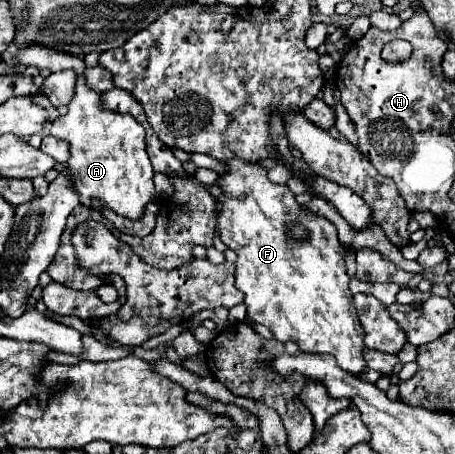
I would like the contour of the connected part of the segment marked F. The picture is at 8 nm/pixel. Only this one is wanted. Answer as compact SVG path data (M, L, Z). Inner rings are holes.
M240 159L228 161L230 171L220 177L220 189L224 197L224 209L218 217L220 239L226 247L230 247L236 255L236 287L244 293L246 315L252 323L266 325L276 341L294 341L302 353L328 353L334 355L338 365L352 373L360 375L366 371L364 361L364 331L352 301L352 293L348 289L350 277L346 275L344 265L344 247L336 237L336 227L314 213L306 213L294 199L294 193L286 185L276 185L268 181L266 171L256 163L242 163ZM286 223L300 223L308 229L308 241L294 241L286 235Z

